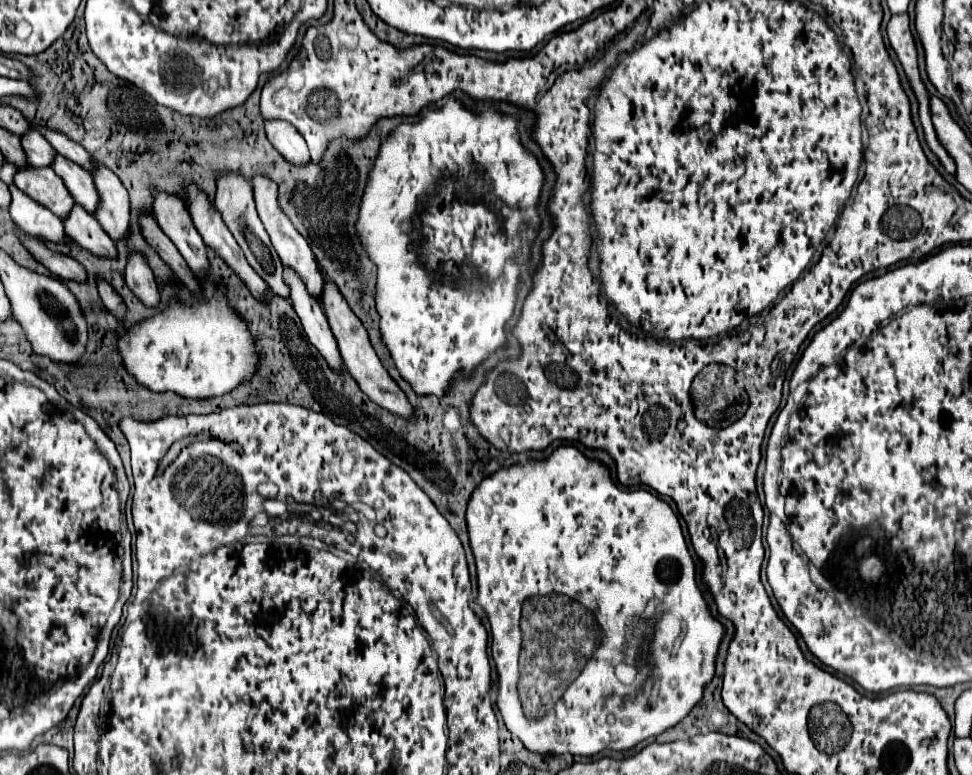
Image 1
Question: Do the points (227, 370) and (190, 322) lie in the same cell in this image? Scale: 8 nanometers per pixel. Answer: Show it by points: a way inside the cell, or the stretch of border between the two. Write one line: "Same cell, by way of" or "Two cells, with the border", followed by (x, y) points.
Same cell, by way of (212, 347)

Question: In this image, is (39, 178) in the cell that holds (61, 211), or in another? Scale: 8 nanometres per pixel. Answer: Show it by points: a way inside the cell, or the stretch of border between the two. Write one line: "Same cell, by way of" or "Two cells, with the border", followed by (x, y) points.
Same cell, by way of (61, 209)

